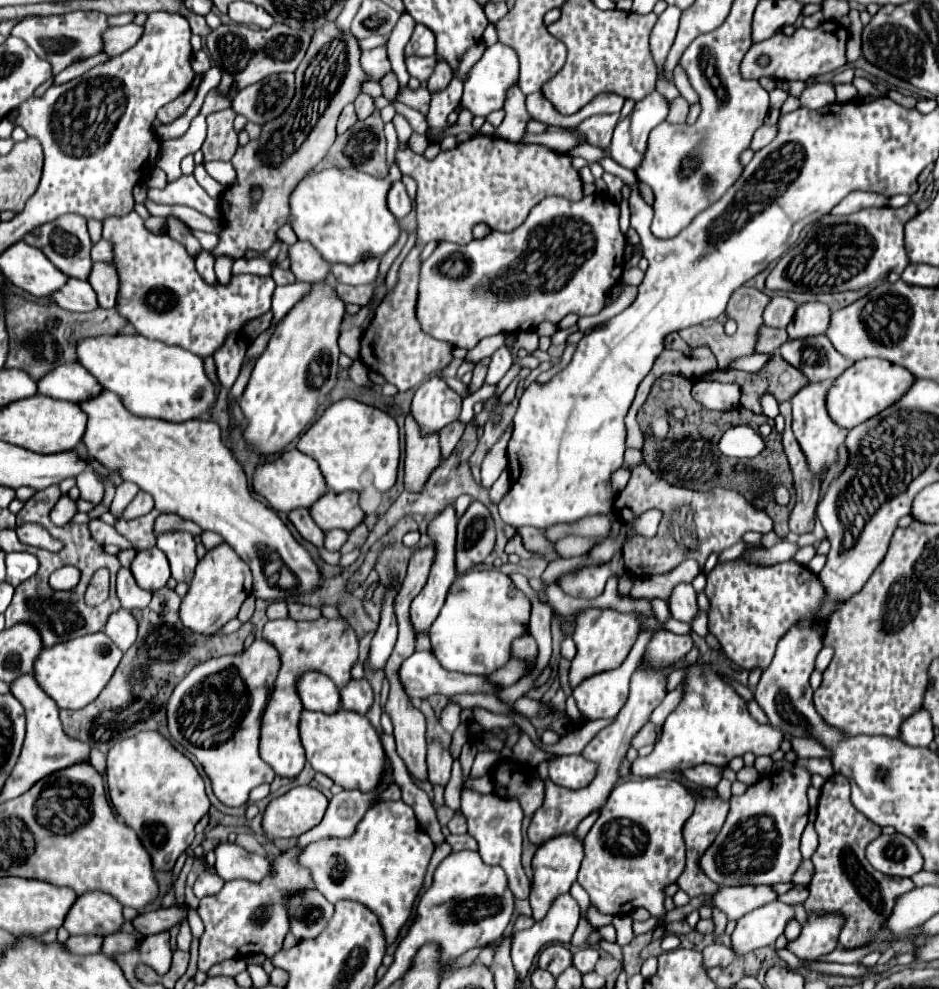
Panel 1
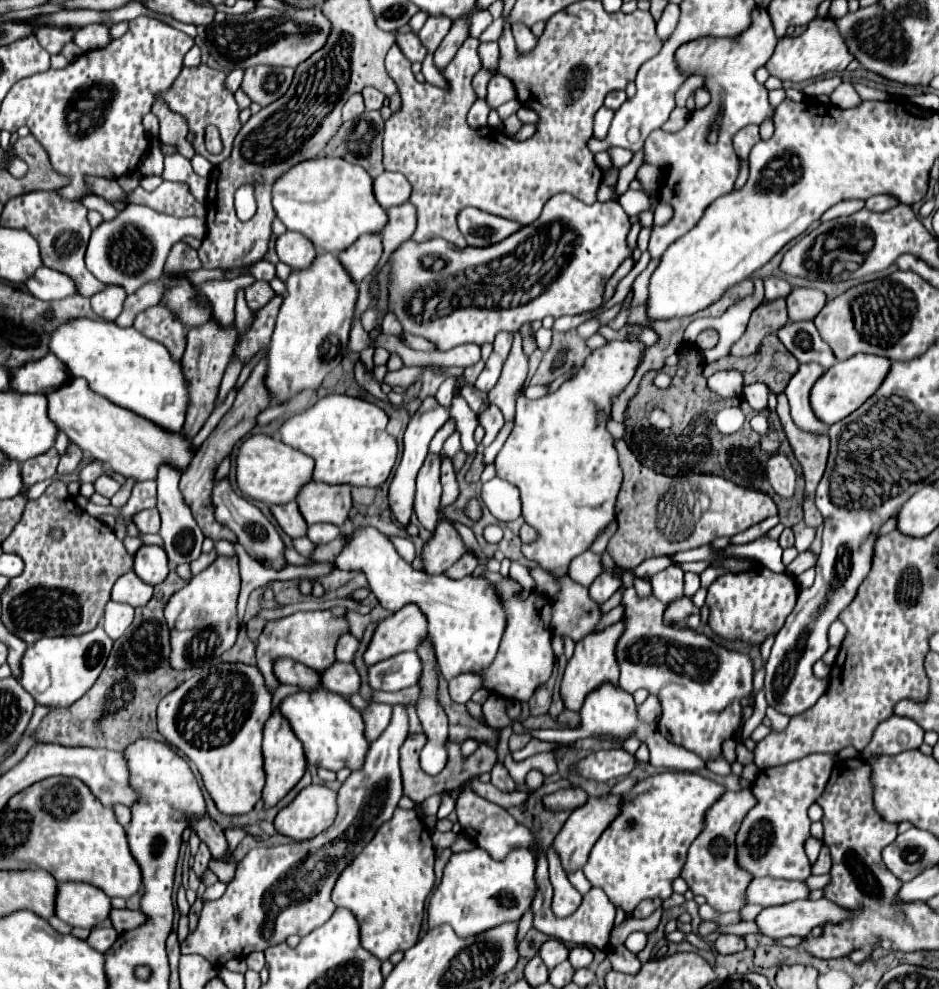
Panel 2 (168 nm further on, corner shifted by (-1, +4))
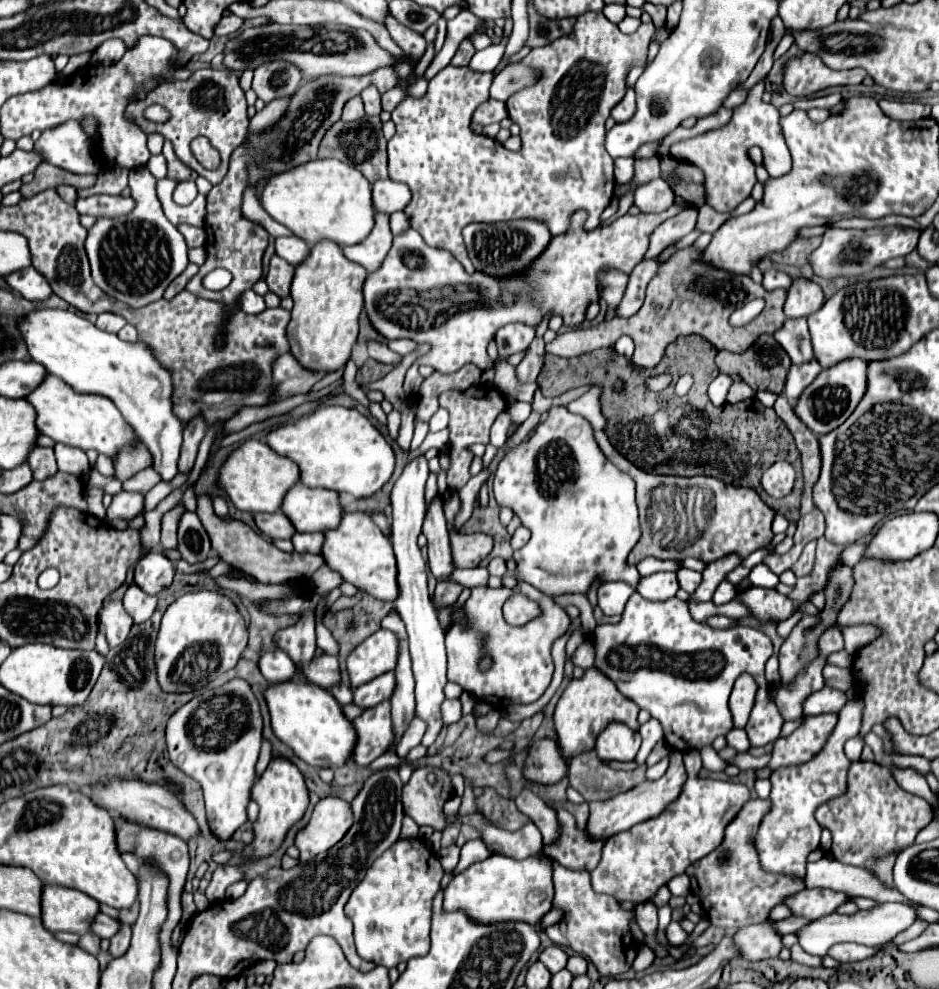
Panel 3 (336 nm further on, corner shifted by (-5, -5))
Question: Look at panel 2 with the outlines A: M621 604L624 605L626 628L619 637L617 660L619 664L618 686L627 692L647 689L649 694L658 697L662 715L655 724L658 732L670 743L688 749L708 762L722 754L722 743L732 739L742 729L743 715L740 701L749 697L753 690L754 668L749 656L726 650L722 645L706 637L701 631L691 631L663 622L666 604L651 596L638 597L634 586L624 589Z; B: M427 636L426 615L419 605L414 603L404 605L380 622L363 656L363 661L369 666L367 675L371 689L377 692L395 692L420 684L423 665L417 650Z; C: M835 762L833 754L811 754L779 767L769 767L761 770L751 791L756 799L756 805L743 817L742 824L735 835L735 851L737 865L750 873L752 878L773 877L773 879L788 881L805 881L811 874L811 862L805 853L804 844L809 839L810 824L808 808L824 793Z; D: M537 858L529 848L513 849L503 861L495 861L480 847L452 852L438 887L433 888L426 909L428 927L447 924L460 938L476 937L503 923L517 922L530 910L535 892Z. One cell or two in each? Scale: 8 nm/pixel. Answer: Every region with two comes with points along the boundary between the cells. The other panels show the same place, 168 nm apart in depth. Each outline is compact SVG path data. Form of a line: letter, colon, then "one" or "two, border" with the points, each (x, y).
A: one
B: two, border (416, 651), (404, 651), (369, 666)
C: one
D: one

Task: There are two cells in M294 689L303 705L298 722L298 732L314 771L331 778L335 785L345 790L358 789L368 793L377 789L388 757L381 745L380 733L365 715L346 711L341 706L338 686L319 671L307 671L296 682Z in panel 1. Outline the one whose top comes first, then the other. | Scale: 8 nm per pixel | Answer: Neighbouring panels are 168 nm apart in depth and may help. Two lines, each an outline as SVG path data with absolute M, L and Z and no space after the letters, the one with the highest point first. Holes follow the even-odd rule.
M307 671L296 682L294 689L303 708L326 714L337 712L341 706L338 686L327 675L319 671Z
M302 708L298 732L306 761L314 771L327 775L345 790L358 789L368 793L377 789L388 757L381 745L380 733L365 715L343 708L330 714Z

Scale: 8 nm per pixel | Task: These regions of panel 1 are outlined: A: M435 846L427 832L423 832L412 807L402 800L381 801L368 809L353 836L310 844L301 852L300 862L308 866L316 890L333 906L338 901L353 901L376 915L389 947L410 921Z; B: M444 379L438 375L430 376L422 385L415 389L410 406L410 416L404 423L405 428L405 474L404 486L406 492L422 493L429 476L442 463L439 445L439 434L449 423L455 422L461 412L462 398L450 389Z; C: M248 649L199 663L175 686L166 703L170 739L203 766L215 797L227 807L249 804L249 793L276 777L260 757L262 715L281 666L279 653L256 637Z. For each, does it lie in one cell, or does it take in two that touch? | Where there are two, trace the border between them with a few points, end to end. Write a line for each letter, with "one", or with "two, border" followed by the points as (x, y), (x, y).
A: one
B: two, border (409, 416), (422, 435), (430, 435), (433, 432), (437, 433)
C: one

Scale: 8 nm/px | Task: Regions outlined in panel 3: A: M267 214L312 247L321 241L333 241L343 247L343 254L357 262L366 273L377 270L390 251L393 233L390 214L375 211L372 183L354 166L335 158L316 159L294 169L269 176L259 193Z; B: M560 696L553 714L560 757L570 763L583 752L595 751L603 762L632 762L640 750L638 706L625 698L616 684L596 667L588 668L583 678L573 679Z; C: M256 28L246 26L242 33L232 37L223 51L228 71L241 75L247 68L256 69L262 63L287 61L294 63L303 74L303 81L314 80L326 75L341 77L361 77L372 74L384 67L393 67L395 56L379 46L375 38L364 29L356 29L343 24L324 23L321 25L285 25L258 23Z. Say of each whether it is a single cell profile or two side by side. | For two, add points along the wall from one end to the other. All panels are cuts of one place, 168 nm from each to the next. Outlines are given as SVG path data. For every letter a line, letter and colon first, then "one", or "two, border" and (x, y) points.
A: two, border (375, 211), (373, 215), (373, 228), (357, 244), (345, 245), (343, 247)
B: two, border (638, 732), (633, 731), (624, 723), (613, 720), (595, 739), (595, 750)
C: one

